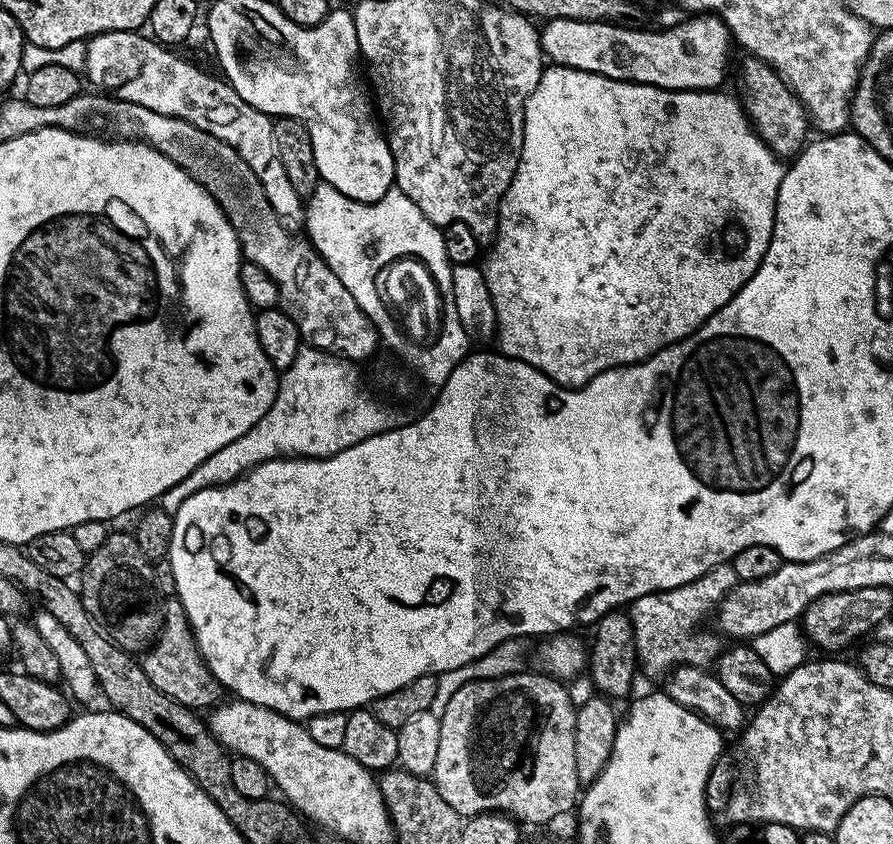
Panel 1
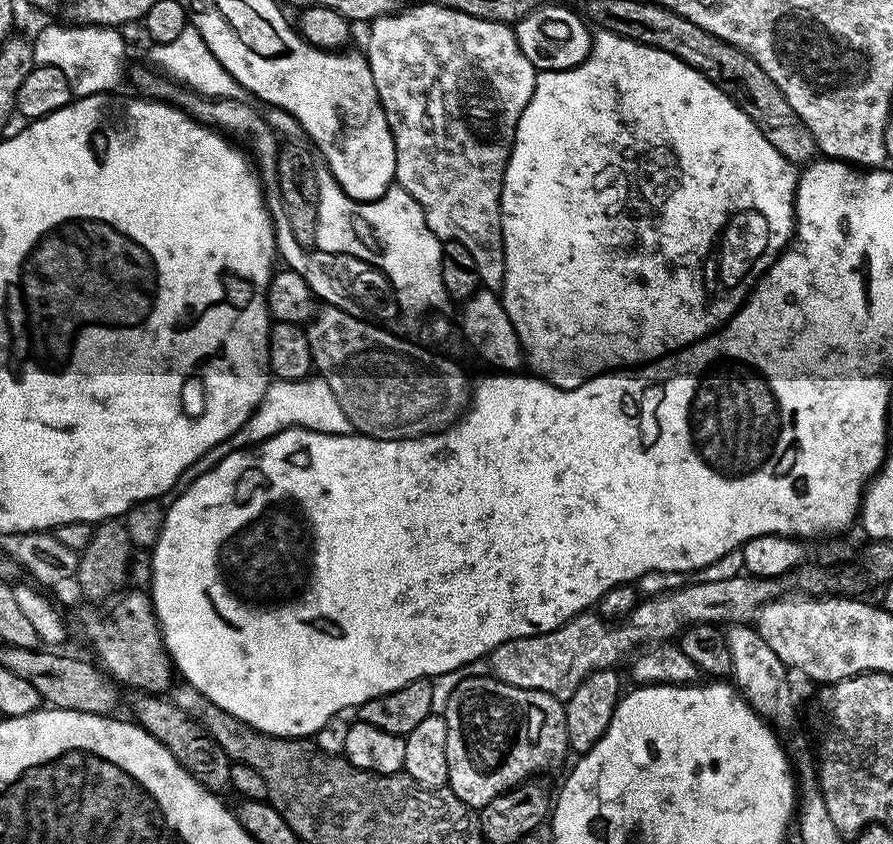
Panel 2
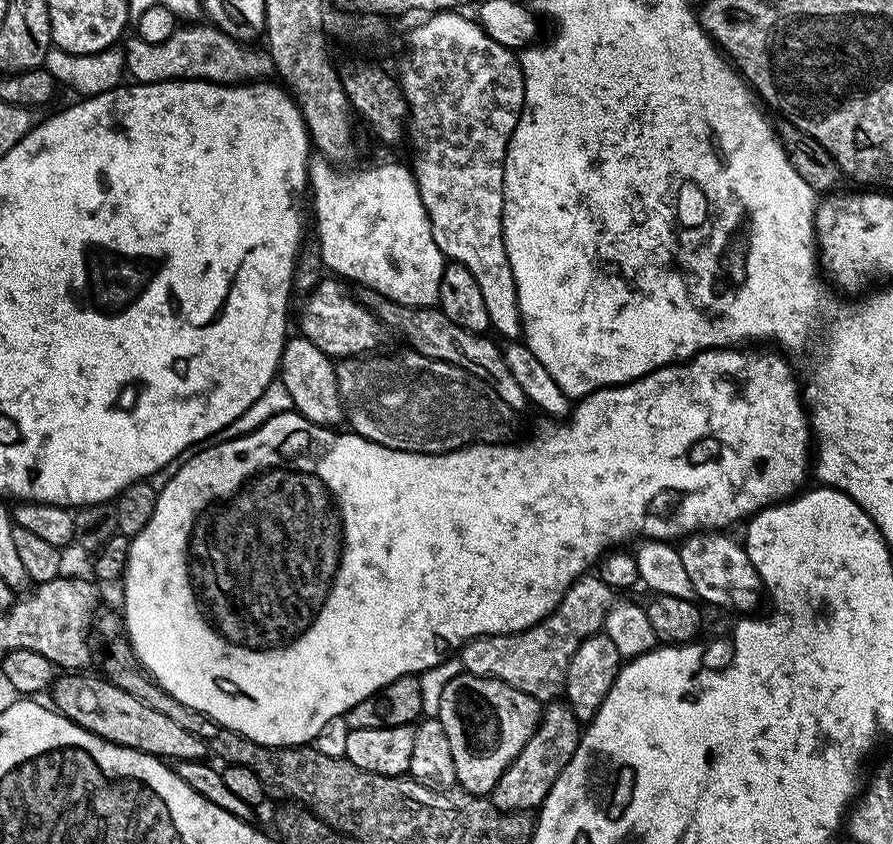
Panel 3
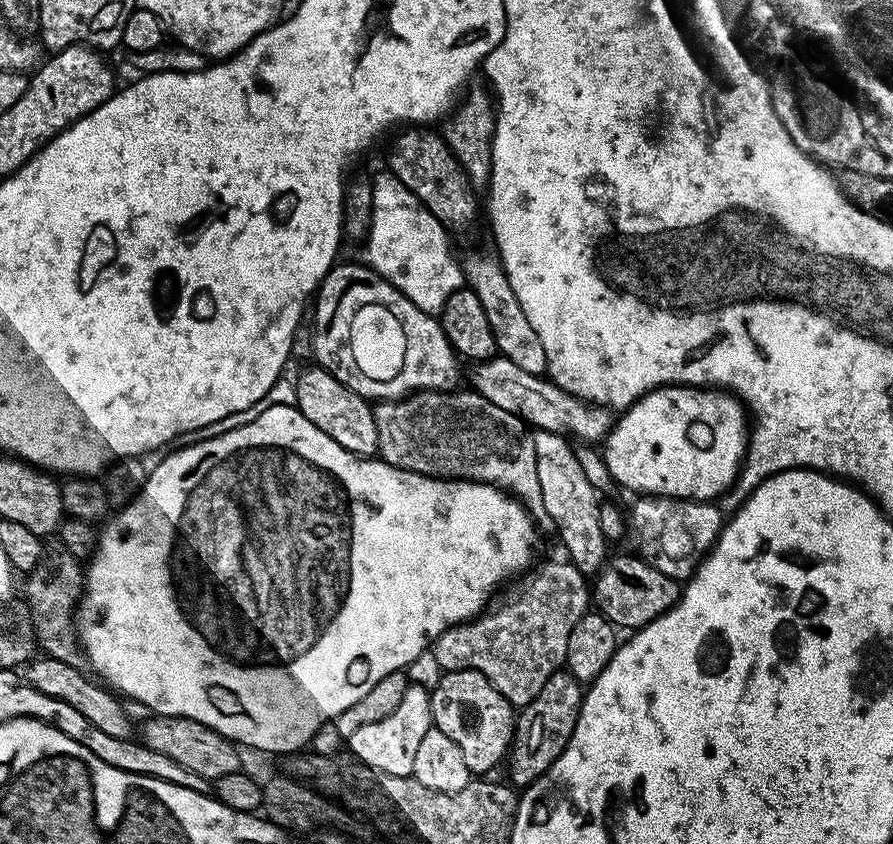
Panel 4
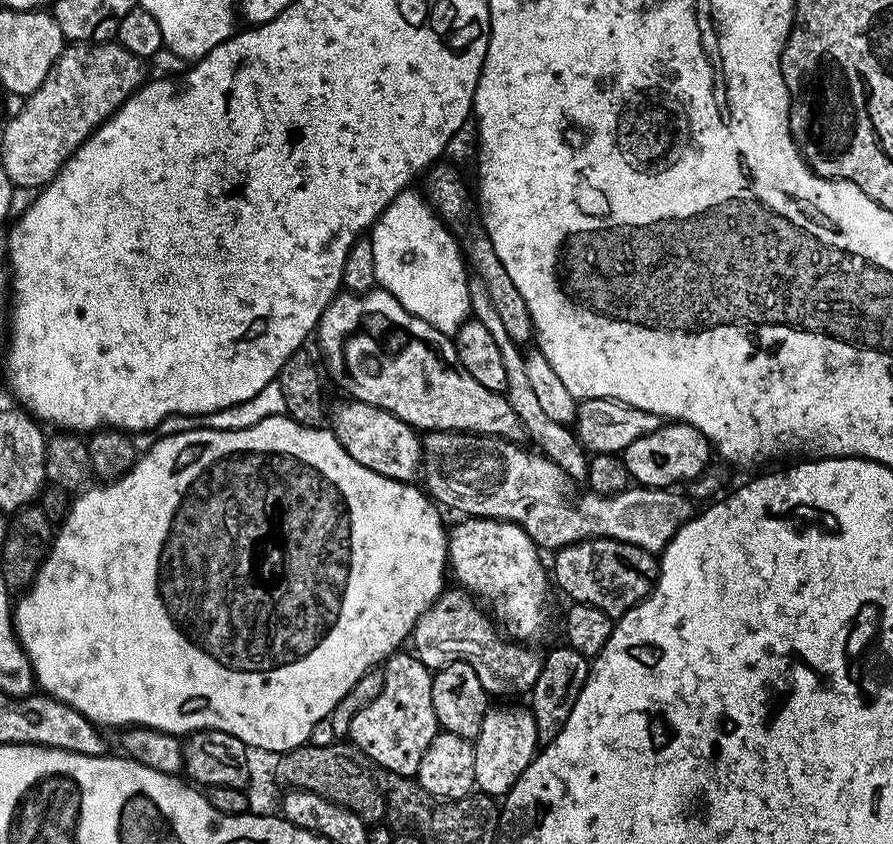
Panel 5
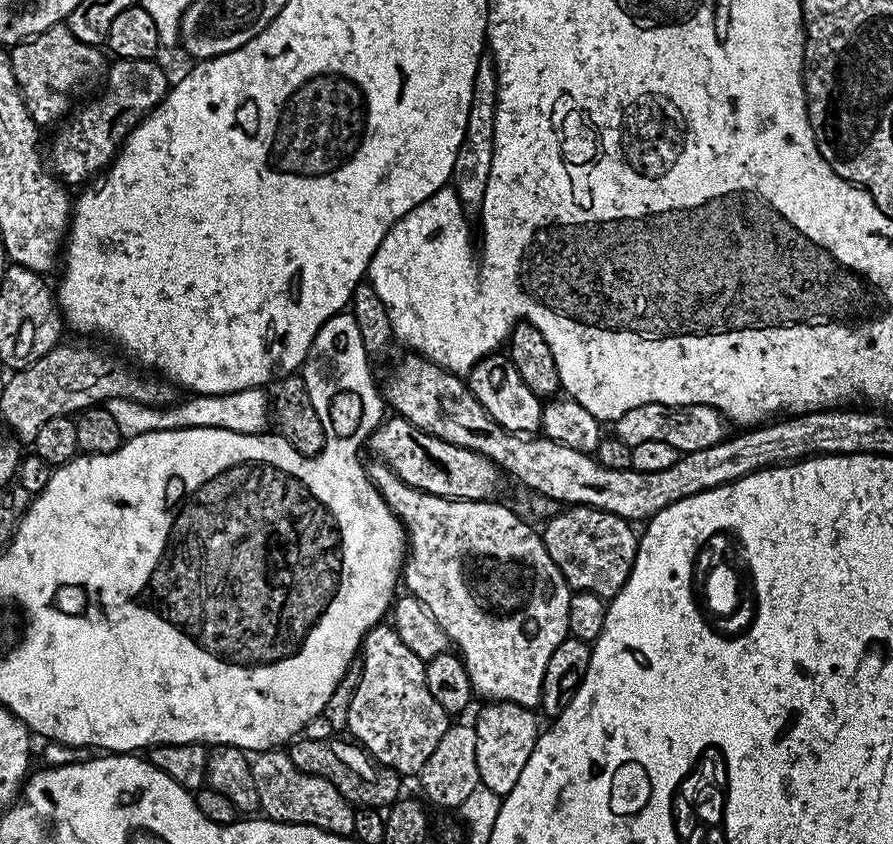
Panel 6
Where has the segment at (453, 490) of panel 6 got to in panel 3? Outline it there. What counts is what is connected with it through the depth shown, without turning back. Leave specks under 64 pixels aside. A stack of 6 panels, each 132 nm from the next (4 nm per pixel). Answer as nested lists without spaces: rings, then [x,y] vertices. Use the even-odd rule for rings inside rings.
[[[292,334],[284,341],[284,349],[280,355],[278,379],[286,386],[286,394],[290,394],[292,407],[310,422],[325,426],[336,426],[339,420],[345,419],[344,405],[340,402],[336,364],[333,357],[328,356],[314,342],[310,342],[303,334]]]

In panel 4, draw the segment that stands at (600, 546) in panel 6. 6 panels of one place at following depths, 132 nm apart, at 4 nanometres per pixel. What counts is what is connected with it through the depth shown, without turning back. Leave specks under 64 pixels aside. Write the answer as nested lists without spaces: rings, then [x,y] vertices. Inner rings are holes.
[[[636,554],[616,557],[613,555],[595,575],[594,583],[590,588],[591,599],[600,615],[606,617],[620,630],[645,628],[654,618],[673,608],[680,601],[681,595],[682,588],[677,581],[662,574],[657,568],[650,566],[647,560]]]

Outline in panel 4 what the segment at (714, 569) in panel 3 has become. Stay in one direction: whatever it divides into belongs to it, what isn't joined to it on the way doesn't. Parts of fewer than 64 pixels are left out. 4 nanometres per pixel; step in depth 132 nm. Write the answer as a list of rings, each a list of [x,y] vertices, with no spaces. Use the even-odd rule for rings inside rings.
[[[641,495],[630,512],[630,528],[640,535],[639,555],[662,574],[677,582],[687,581],[696,571],[702,557],[716,545],[726,523],[715,503],[695,500],[675,500],[672,496]]]

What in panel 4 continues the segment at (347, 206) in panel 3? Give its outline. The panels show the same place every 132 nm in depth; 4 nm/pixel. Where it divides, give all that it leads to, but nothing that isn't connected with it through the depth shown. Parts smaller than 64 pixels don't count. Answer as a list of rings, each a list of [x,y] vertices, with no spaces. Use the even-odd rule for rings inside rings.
[[[391,174],[372,180],[372,225],[363,245],[368,267],[388,280],[414,306],[424,312],[439,314],[446,298],[462,287],[462,264],[452,257],[449,233]]]

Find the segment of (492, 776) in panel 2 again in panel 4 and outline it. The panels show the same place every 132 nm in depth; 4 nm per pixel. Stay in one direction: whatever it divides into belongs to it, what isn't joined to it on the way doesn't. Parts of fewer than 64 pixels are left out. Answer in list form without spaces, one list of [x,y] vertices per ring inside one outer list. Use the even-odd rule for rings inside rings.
[[[463,668],[457,672],[444,672],[441,675],[436,687],[431,689],[432,693],[432,723],[435,728],[442,730],[457,745],[458,750],[462,750],[462,755],[466,761],[466,766],[474,774],[488,774],[491,768],[496,768],[500,764],[500,759],[509,755],[512,738],[516,734],[516,718],[518,715],[514,705],[498,690],[481,672],[476,672],[472,668]]]

